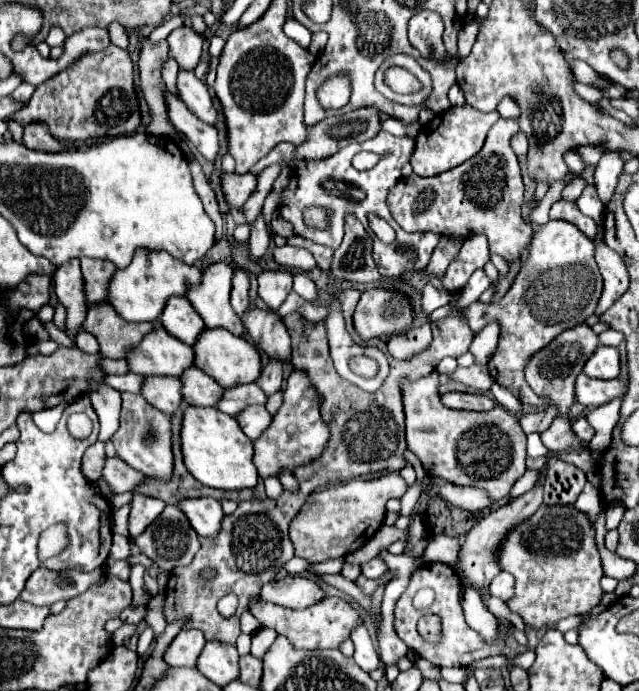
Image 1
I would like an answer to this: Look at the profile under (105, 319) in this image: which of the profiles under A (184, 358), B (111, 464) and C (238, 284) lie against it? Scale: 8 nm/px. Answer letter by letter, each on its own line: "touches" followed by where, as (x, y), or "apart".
A: touches (139, 340)
B: apart
C: apart

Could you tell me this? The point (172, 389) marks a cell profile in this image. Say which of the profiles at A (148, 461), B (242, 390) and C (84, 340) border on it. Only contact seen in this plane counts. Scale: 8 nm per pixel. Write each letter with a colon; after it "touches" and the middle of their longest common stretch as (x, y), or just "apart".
A: touches (153, 405)
B: apart
C: apart

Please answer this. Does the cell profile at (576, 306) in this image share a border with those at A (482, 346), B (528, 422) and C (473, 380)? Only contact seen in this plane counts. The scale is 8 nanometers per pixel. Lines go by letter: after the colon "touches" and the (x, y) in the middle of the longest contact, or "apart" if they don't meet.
A: touches (499, 336)
B: touches (538, 407)
C: touches (490, 373)

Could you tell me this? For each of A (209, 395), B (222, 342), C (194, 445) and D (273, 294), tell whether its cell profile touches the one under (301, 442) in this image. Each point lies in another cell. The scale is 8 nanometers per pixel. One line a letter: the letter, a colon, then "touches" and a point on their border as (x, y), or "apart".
A: apart
B: apart
C: touches (253, 462)
D: apart

